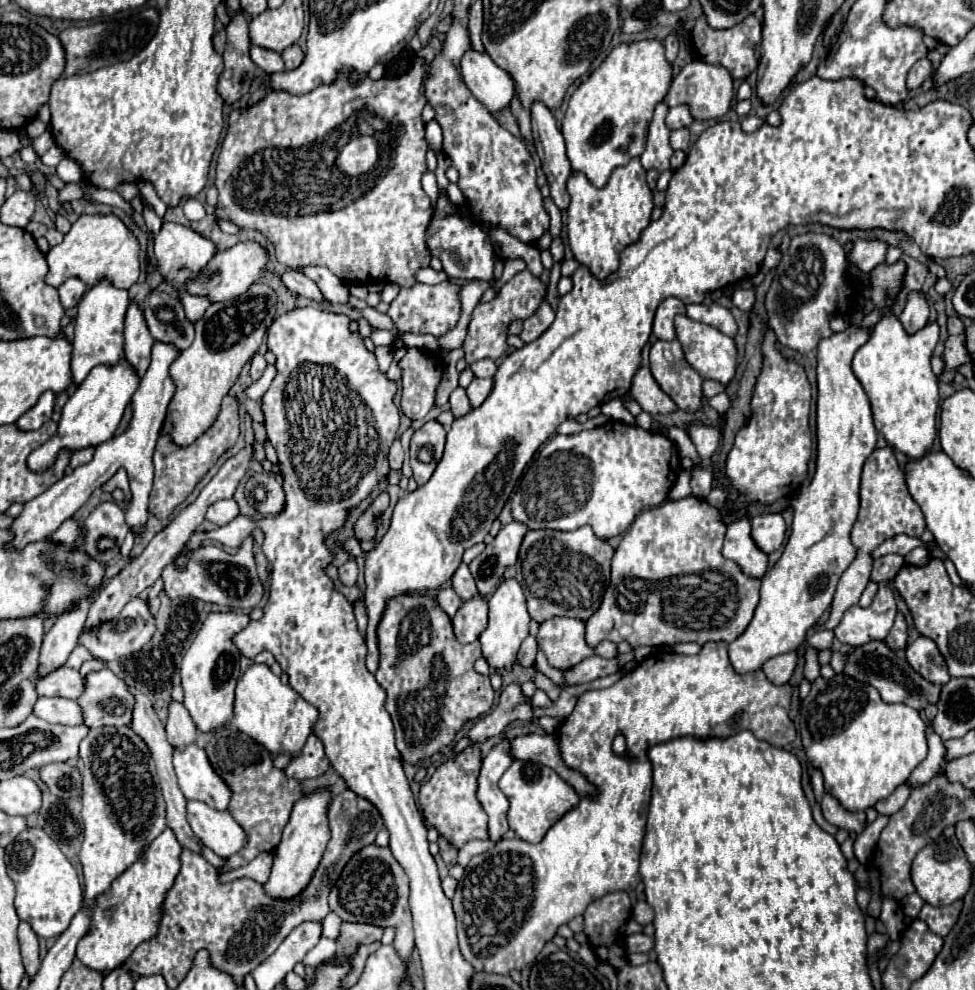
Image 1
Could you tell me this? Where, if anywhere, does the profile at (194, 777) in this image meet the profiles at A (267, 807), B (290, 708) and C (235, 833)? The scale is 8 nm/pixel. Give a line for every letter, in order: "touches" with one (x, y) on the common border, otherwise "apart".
A: touches (221, 777)
B: apart
C: touches (208, 805)

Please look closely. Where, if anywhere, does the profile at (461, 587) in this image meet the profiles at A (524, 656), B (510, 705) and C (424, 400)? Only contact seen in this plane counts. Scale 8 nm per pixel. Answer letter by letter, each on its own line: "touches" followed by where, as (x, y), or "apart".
A: apart
B: apart
C: apart

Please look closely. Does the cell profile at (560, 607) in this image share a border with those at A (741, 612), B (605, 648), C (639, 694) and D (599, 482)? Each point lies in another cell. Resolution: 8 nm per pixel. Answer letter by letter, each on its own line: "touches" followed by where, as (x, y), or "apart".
A: touches (606, 588)
B: apart
C: apart
D: touches (571, 530)

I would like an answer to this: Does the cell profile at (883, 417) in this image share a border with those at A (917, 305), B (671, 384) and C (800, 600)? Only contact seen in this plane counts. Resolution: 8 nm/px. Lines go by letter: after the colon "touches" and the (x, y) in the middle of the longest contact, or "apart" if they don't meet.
A: touches (906, 329)
B: apart
C: touches (862, 385)

